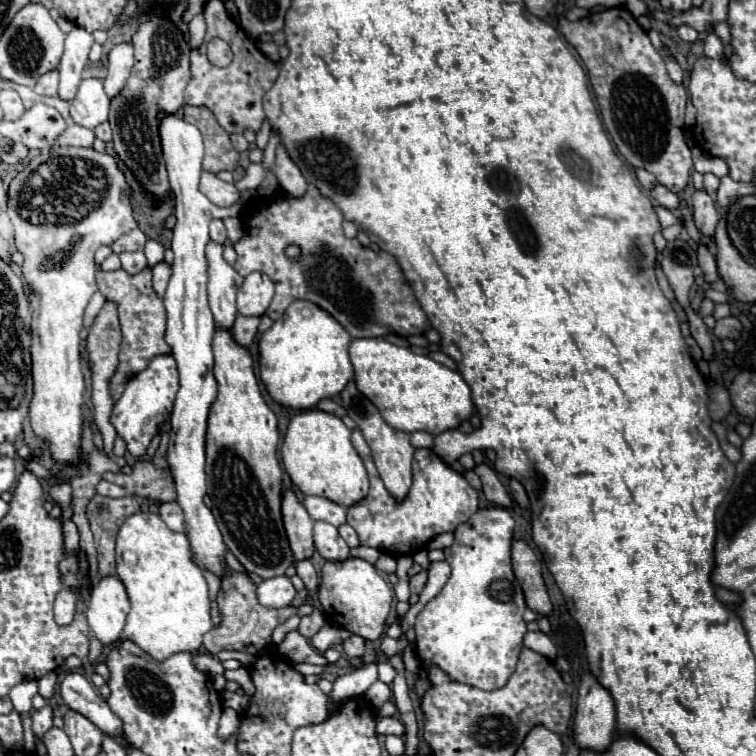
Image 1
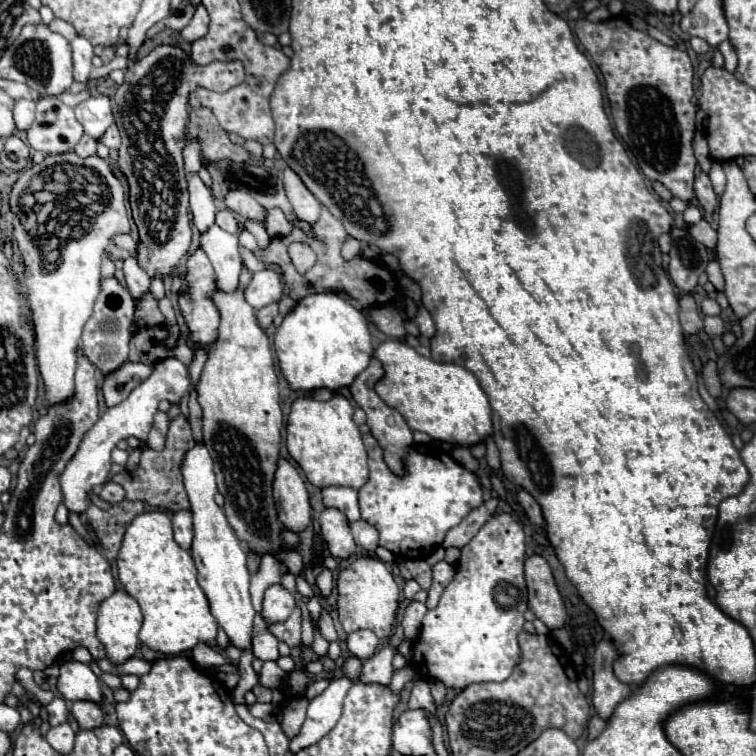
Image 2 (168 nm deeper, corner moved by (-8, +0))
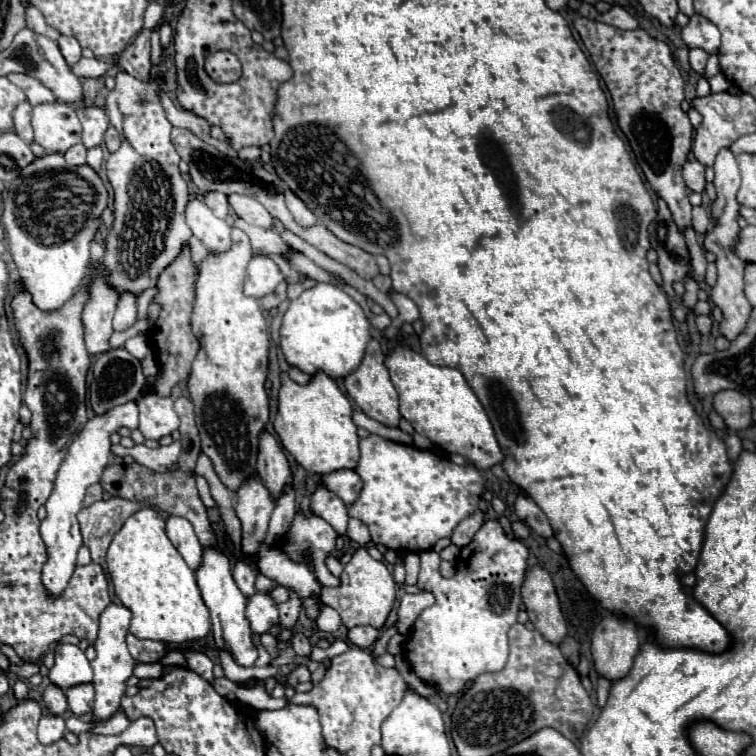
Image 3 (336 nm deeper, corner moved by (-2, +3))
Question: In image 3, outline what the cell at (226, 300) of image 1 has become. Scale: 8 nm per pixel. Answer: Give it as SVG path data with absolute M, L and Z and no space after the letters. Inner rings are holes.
M193 198L185 208L187 224L209 252L225 252L231 246L231 226L217 218L203 200Z

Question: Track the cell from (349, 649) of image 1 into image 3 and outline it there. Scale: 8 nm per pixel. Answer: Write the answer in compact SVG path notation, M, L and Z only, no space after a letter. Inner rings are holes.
M355 626L349 630L349 642L357 648L371 648L379 638L379 630L371 626Z

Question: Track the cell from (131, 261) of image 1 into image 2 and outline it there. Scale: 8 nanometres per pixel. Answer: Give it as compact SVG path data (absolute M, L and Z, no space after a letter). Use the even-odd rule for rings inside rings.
M135 253L125 259L123 273L125 273L127 287L129 287L131 295L133 295L133 299L139 299L139 297L149 289L149 275L147 275L147 271L137 263L137 255L135 255Z

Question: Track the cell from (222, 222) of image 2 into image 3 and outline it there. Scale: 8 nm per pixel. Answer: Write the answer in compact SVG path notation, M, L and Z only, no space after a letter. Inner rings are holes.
M209 192L205 194L207 206L213 210L213 214L217 214L219 218L225 218L229 212L229 204L227 204L227 196L225 194L217 194L217 192Z

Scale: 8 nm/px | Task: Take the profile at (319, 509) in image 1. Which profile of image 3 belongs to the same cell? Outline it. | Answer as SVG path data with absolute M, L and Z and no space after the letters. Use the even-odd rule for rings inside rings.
M335 470L323 476L323 484L333 490L347 506L353 504L363 488L363 482L355 470Z

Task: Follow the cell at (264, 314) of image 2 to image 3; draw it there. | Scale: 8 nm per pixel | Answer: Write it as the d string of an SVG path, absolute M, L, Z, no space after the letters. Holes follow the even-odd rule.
M279 288L277 292L267 294L267 296L261 300L261 306L263 306L263 308L267 308L267 310L271 310L271 308L279 306L279 304L281 304L281 302L287 298L287 294L283 294L283 290L285 290L285 288Z

